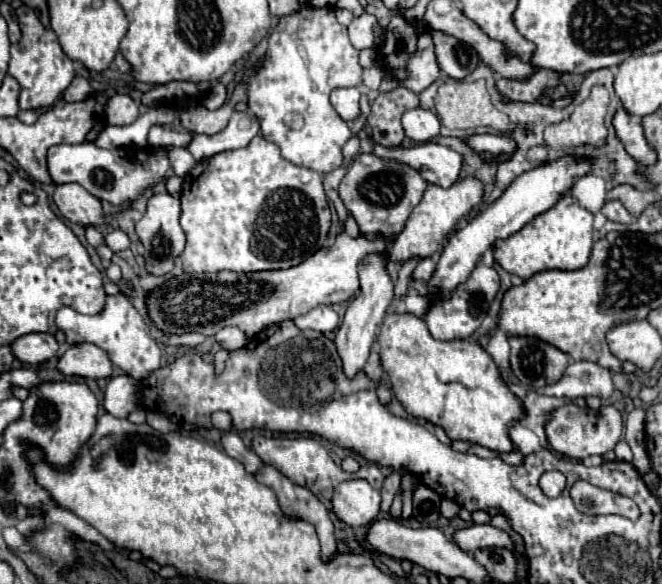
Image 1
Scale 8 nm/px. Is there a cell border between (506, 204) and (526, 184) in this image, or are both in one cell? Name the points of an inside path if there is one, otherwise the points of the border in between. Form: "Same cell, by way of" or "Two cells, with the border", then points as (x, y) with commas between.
Same cell, by way of (518, 197)

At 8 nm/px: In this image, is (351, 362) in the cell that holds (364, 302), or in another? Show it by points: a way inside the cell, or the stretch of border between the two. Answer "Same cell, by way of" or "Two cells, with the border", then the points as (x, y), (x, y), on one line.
Same cell, by way of (355, 332)

